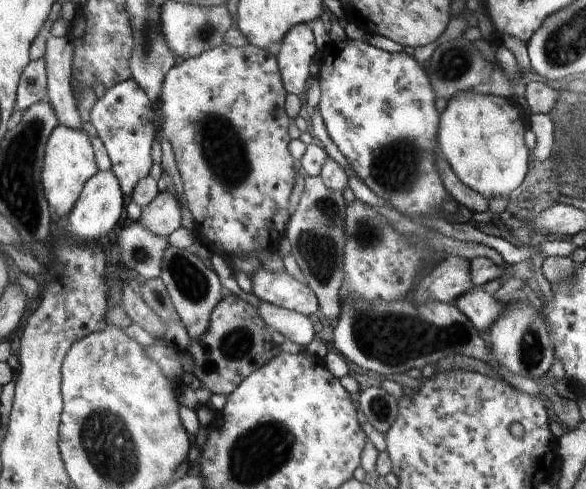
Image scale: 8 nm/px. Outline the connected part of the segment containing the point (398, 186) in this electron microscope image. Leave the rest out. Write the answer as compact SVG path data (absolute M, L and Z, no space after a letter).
M345 38L341 42L331 43L325 54L323 55L321 70L317 76L317 84L319 84L319 90L321 91L321 98L319 98L319 104L316 108L321 112L321 116L325 121L325 128L329 133L329 137L334 142L335 146L339 149L339 152L345 156L347 162L351 165L351 168L357 173L358 178L368 187L381 196L383 200L387 200L396 212L405 214L413 221L417 221L417 216L429 216L433 212L438 212L438 208L441 208L441 204L445 202L451 195L444 188L441 178L439 178L439 172L437 172L437 166L435 166L435 148L438 147L438 131L439 131L439 112L435 108L436 96L433 92L433 86L425 74L425 67L421 66L414 56L408 56L405 52L395 52L391 54L371 46L366 40L350 40Z

